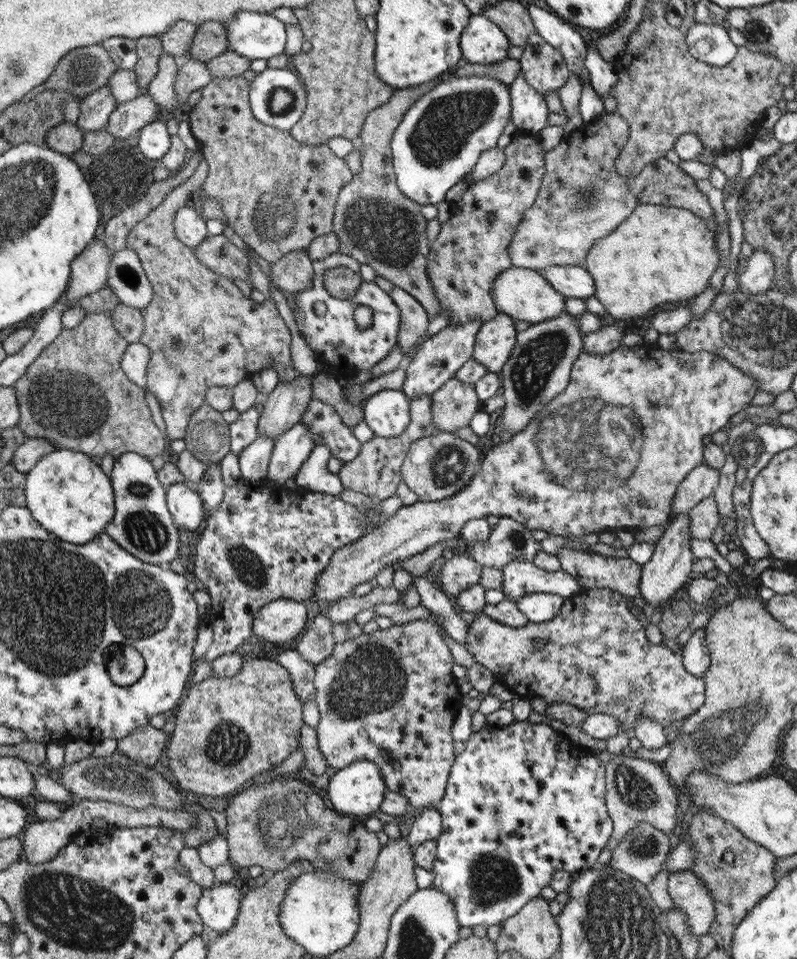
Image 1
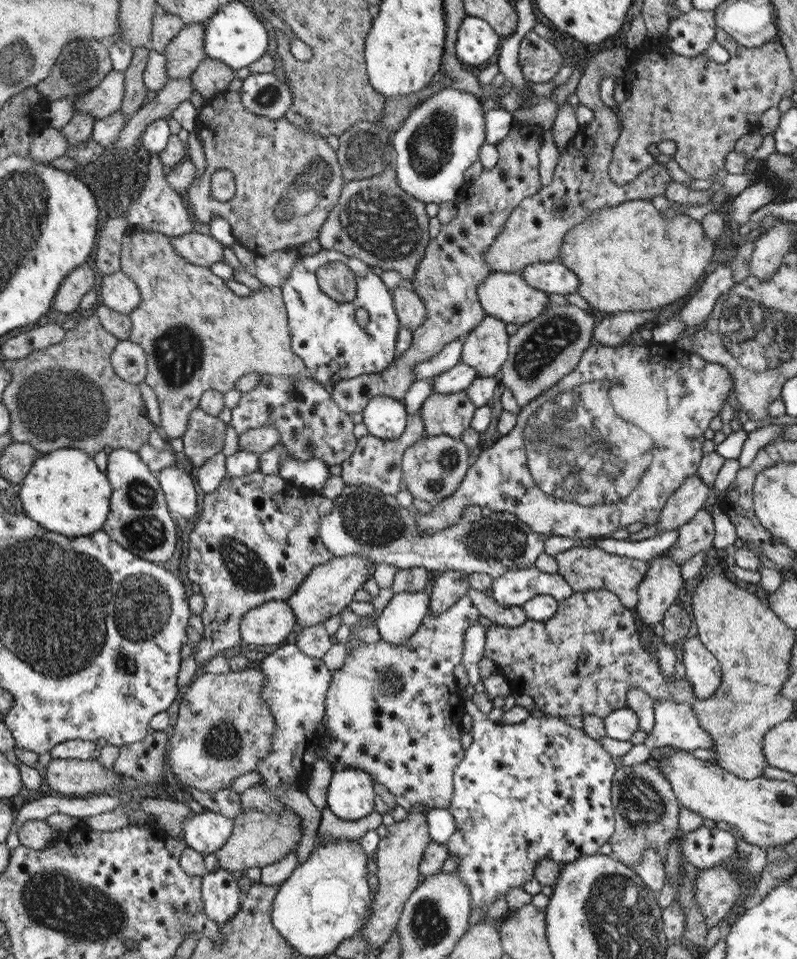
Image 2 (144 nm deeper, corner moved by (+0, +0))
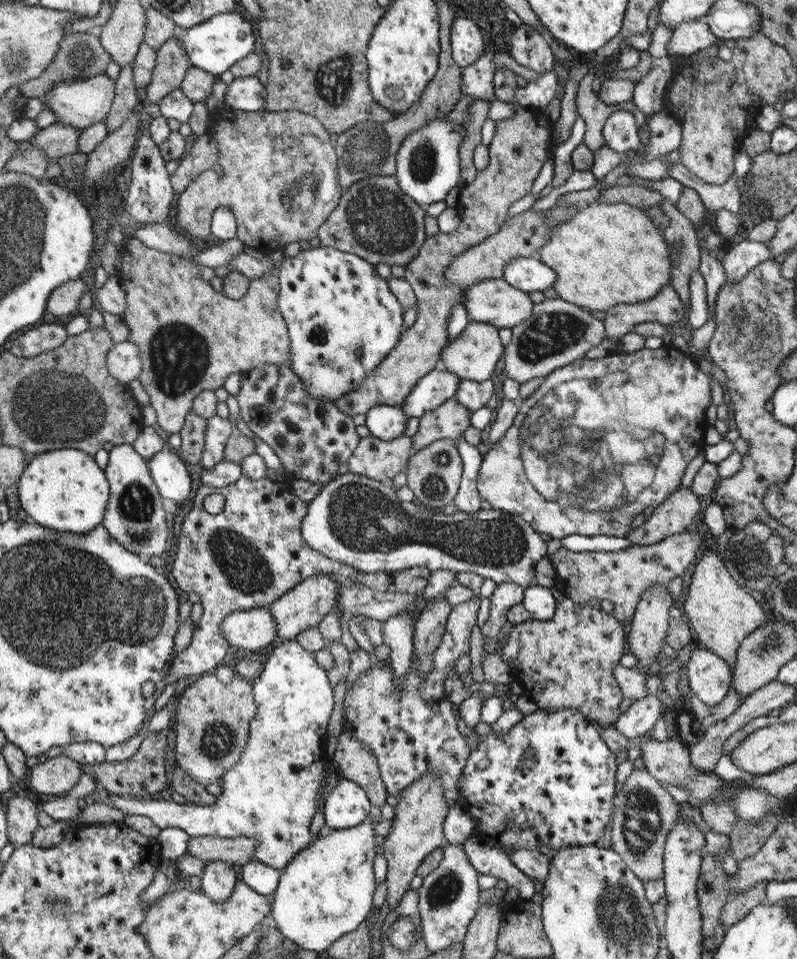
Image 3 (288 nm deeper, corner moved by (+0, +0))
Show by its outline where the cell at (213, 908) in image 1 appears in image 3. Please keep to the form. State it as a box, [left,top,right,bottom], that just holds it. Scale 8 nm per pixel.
[199,862,237,904]

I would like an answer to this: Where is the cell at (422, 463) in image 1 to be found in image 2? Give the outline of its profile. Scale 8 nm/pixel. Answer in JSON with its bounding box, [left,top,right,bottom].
[403,436,469,504]

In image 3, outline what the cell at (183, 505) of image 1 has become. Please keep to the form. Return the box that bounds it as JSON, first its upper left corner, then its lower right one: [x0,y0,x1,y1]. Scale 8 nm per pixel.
[147,450,191,504]

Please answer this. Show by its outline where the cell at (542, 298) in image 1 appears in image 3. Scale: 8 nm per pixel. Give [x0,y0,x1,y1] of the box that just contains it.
[465,278,535,330]

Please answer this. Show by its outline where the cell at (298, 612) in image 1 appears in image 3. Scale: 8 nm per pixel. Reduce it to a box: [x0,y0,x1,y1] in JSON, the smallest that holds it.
[223,608,279,650]

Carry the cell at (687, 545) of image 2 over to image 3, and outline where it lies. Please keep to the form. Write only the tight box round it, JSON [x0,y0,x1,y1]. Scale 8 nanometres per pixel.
[549,526,703,622]

